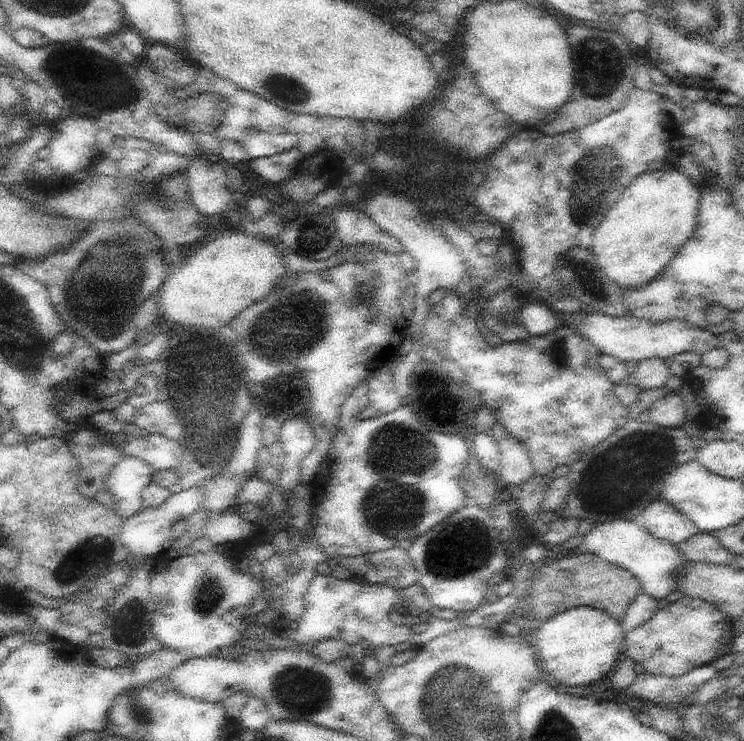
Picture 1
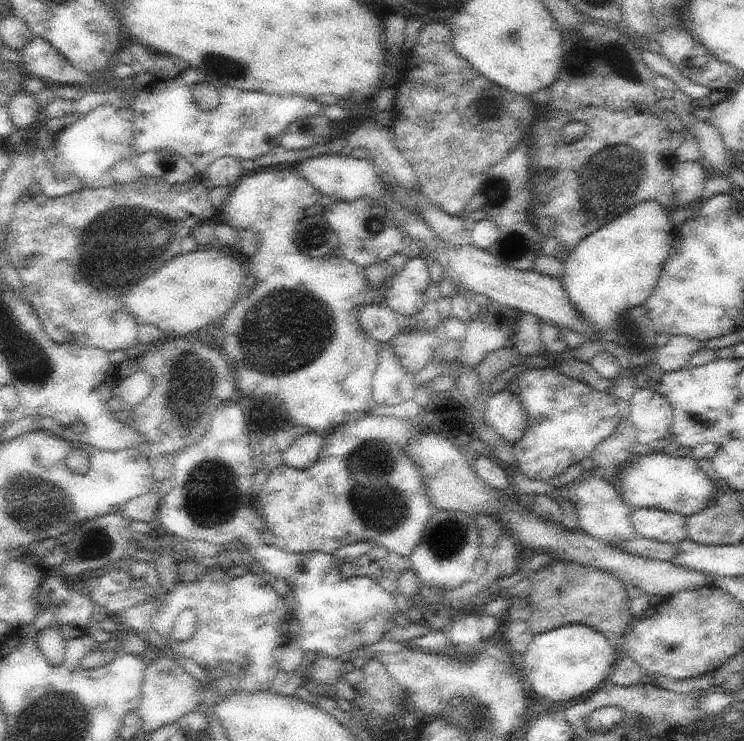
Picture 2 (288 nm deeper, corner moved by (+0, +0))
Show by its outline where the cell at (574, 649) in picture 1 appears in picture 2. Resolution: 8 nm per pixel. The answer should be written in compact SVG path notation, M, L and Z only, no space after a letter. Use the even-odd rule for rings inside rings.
M565 624L533 638L533 642L523 654L521 672L529 684L531 694L549 698L553 702L573 702L573 698L581 694L597 692L597 686L607 676L611 676L617 662L613 654L615 646L601 632L585 624Z

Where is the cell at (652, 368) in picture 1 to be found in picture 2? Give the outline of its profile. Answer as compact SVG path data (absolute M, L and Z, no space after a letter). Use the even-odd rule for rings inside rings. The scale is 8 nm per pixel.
M673 336L667 340L667 344L663 348L659 348L655 352L655 358L651 360L651 364L659 366L661 372L677 372L681 368L687 366L689 358L703 348L705 342L689 338L689 336Z

